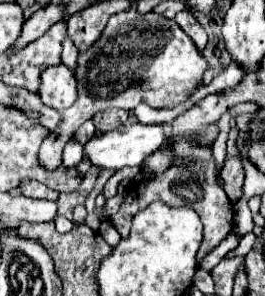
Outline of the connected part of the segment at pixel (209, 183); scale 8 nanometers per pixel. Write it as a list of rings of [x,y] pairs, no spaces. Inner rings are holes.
[[[186,137],[182,143],[174,143],[174,165],[158,175],[158,177],[150,177],[140,181],[138,185],[130,183],[128,185],[128,197],[124,199],[120,211],[116,215],[110,217],[110,223],[116,227],[116,231],[122,235],[122,239],[128,237],[130,233],[130,221],[132,217],[142,211],[144,207],[148,207],[152,201],[162,201],[170,207],[194,207],[194,211],[198,213],[202,225],[204,225],[204,241],[198,249],[198,263],[214,249],[218,247],[218,243],[232,233],[234,229],[234,211],[232,211],[232,203],[226,197],[226,193],[216,185],[216,165],[214,165],[214,157],[212,151],[208,147],[202,147],[198,143],[190,145],[190,137]]]

